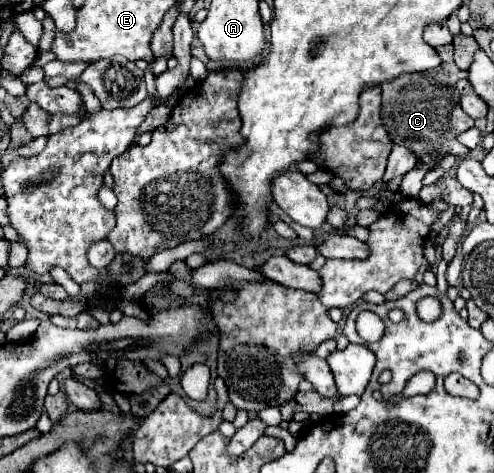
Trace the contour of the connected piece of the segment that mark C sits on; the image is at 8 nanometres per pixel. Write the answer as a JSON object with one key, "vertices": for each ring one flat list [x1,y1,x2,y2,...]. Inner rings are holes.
{"vertices":[[452,44,438,46,436,52,442,58,442,64,436,70,400,74,398,78,382,84,382,122,388,136,396,144,408,146,416,158,426,162,430,168,434,168,438,160,448,154,466,156,470,150,464,148,456,136,474,126,474,120,460,110,460,94,456,94,456,82,466,78,468,72,456,68,452,60]]}

